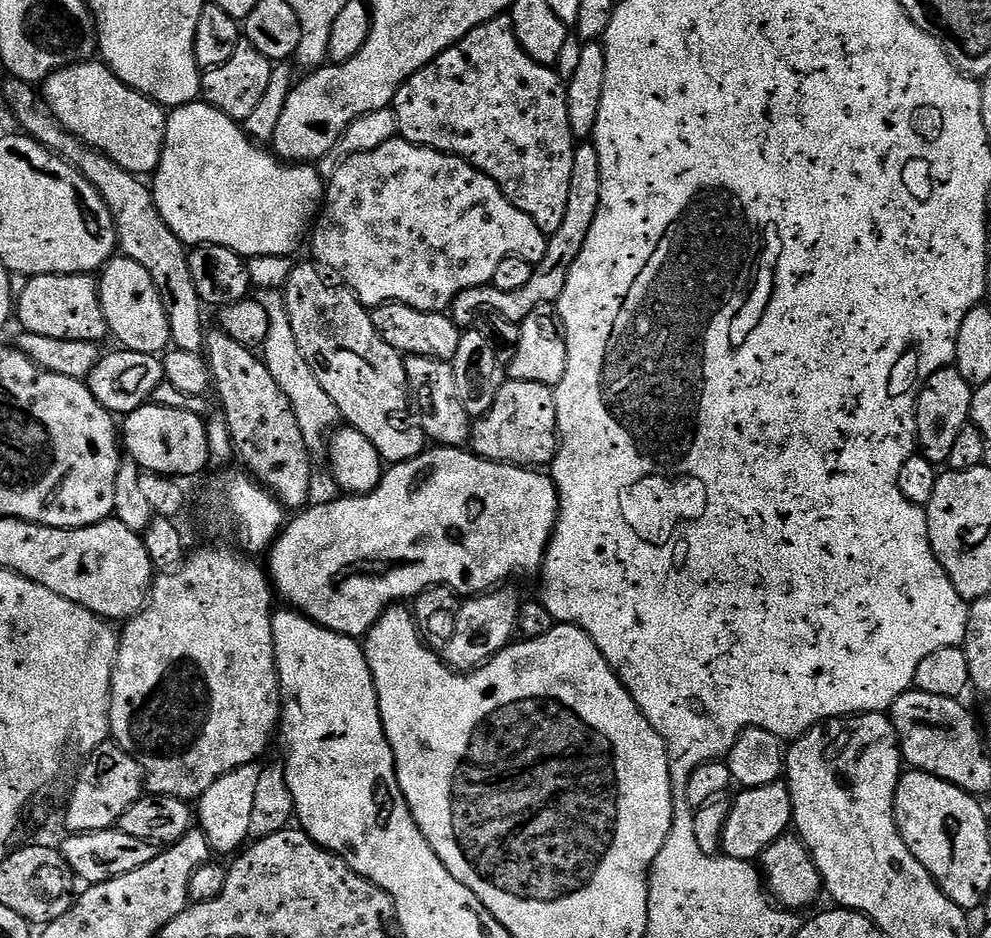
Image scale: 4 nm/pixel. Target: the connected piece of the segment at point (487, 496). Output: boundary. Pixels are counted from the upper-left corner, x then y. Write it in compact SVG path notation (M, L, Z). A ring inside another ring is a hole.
M443 446L429 447L420 456L410 458L401 464L391 465L381 475L378 486L373 492L363 494L344 494L341 500L332 500L329 504L316 504L297 511L296 516L285 523L281 533L276 538L276 543L270 549L267 557L267 571L270 573L271 583L275 591L285 600L285 605L291 606L302 616L307 616L323 628L337 632L343 636L363 638L378 622L378 618L397 602L411 601L418 594L422 594L427 588L433 588L439 584L445 584L461 598L475 598L485 592L491 592L503 580L511 576L528 576L539 573L544 566L544 555L548 552L548 543L552 540L552 532L556 529L556 519L560 513L560 499L556 483L551 475L540 470L533 470L527 466L514 464L496 464L492 460L483 460L471 450L464 448L446 448Z

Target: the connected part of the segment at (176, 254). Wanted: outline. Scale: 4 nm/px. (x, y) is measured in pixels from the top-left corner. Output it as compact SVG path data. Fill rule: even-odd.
M15 78L5 81L4 100L20 123L19 131L25 136L33 136L39 144L45 144L50 151L58 153L68 163L73 164L106 202L116 223L119 251L148 271L158 290L158 298L162 298L162 310L166 310L166 322L170 322L171 347L203 353L206 348L206 308L198 290L194 290L194 278L190 278L189 249L177 238L174 230L166 226L152 197L151 187L133 172L122 170L122 166L106 158L106 154L89 148L74 134L67 132L56 121L56 116L48 108L43 95L33 85Z

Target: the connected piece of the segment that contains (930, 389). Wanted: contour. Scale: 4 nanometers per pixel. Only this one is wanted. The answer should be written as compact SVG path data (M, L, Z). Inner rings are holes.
M945 366L939 368L930 378L923 381L920 396L916 399L916 442L919 455L925 456L931 464L937 466L947 465L950 458L950 449L958 439L958 430L970 422L972 415L972 394L974 388L962 378L962 374L954 366Z

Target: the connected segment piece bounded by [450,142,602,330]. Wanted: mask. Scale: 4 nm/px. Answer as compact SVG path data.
M590 142L579 143L574 154L574 170L570 170L570 202L566 206L566 218L549 239L542 262L533 267L530 282L526 282L526 286L521 286L518 290L509 292L491 286L462 290L462 294L454 298L450 309L452 321L461 330L468 330L477 323L481 313L487 310L502 314L502 318L519 324L531 312L538 310L538 306L555 305L562 290L566 290L566 278L570 278L570 266L574 266L574 258L578 258L586 242L586 234L590 234L590 226L594 226L601 198L602 166L598 162L596 147Z

